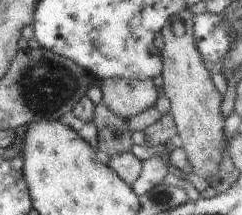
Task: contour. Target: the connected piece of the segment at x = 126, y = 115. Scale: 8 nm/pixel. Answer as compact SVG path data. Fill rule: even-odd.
M106 78L100 89L102 103L125 121L155 105L158 97L152 78Z

